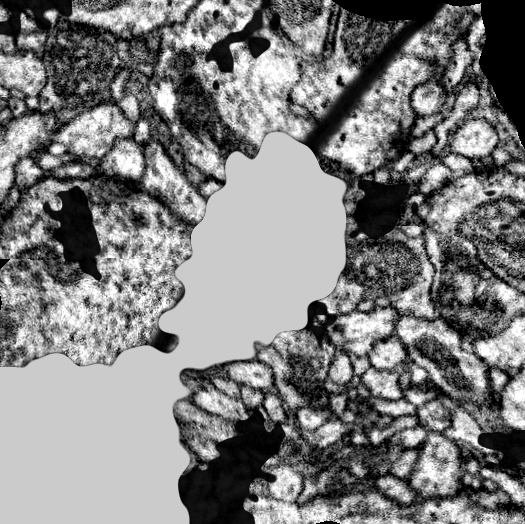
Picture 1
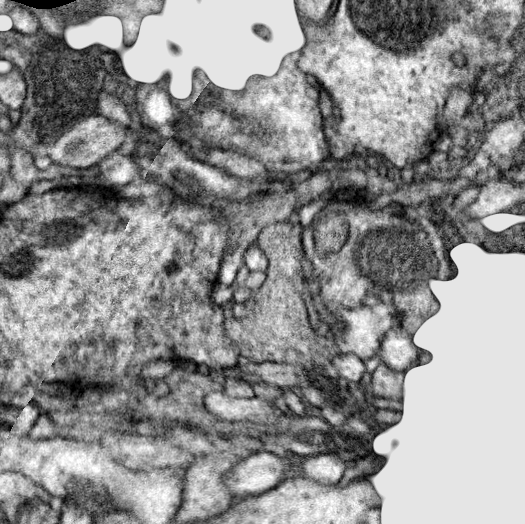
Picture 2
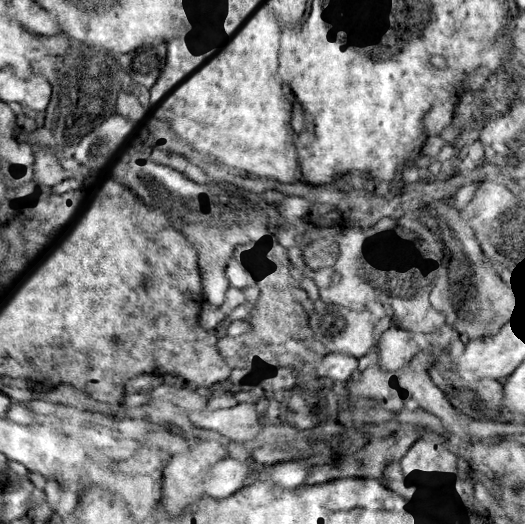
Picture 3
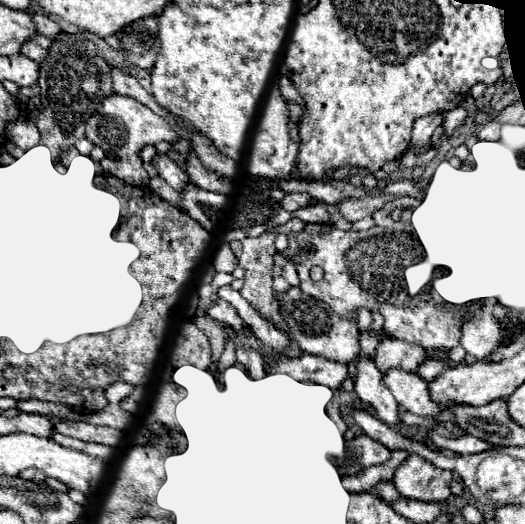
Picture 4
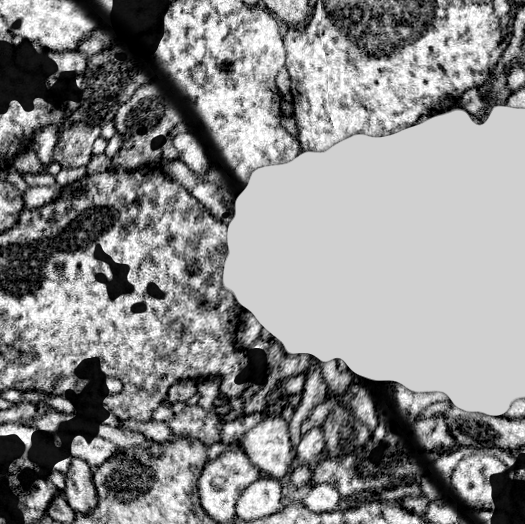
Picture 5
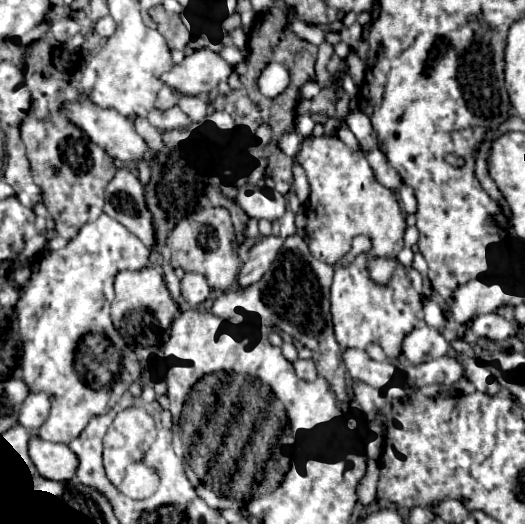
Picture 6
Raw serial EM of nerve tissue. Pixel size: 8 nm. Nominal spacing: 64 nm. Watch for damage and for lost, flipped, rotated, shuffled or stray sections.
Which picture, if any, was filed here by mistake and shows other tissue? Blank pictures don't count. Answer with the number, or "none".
6

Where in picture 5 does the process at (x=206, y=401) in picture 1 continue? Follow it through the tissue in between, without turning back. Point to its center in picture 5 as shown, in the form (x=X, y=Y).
(x=267, y=440)

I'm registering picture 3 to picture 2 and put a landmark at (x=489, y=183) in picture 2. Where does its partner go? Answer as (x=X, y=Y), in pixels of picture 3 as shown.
(x=486, y=179)

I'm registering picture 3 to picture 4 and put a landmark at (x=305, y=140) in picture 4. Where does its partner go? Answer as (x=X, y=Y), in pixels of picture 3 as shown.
(x=307, y=145)

